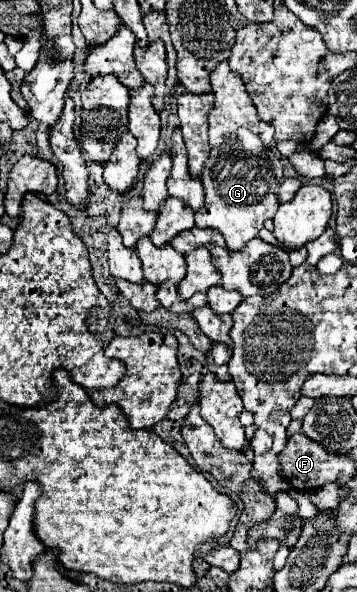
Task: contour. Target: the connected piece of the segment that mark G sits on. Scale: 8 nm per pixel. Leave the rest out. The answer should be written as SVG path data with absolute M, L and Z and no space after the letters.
M248 129L236 131L236 139L224 147L212 147L208 163L204 163L204 207L196 213L196 227L214 227L224 239L226 247L238 251L246 241L254 239L262 229L262 223L278 211L278 185L284 179L284 165L280 155L264 147L260 137Z

